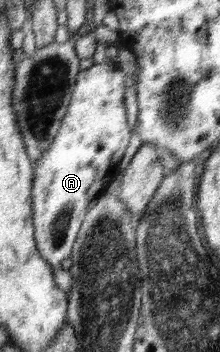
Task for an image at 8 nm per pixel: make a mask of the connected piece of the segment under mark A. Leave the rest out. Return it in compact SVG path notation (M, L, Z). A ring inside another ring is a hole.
M113 63L93 65L79 71L70 104L52 146L31 164L34 170L31 199L36 248L52 267L56 287L66 294L70 293L72 276L62 268L62 260L71 257L86 213L118 176L120 162L132 136L124 107L124 76Z

